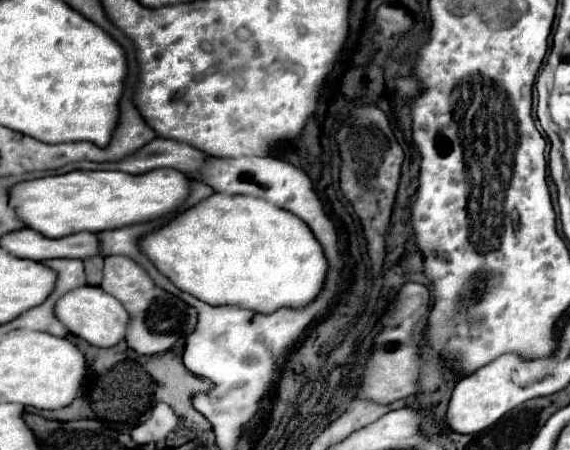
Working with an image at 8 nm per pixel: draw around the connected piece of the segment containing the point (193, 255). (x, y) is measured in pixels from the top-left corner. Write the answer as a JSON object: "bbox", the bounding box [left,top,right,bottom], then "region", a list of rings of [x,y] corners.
{"bbox":[138,192,328,312],"region":[[[214,192],[166,226],[142,236],[138,244],[142,244],[142,252],[146,252],[158,272],[182,292],[188,292],[206,304],[246,304],[256,312],[274,312],[282,306],[306,306],[322,290],[328,270],[322,246],[298,216],[276,204],[268,204],[266,200],[226,192]]]}

